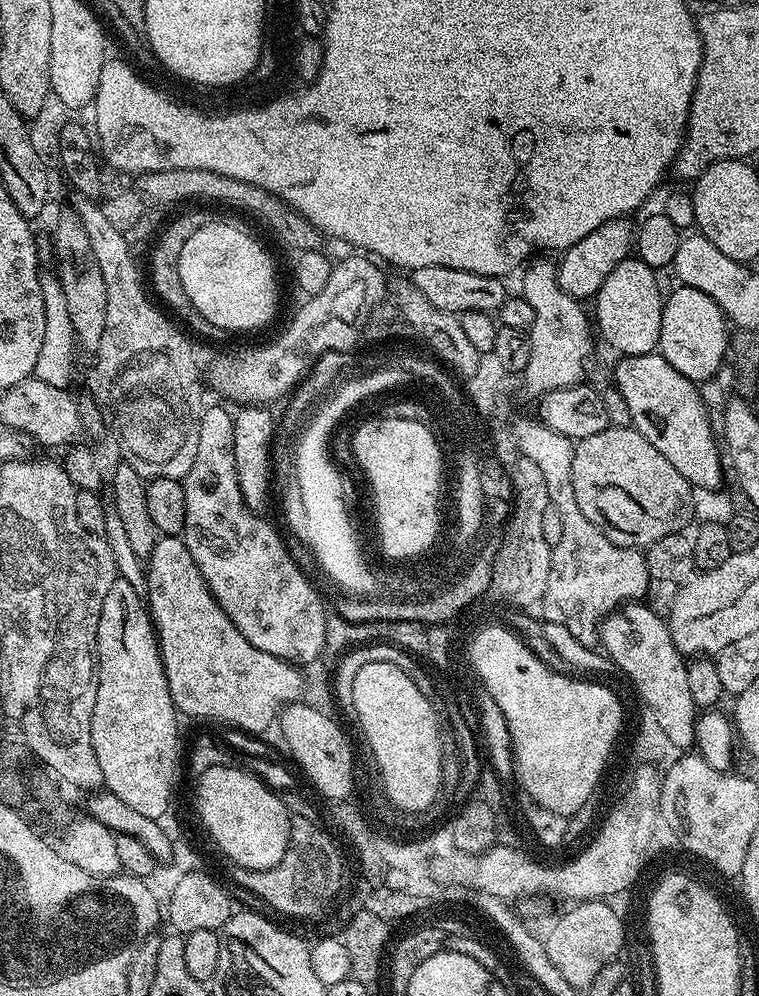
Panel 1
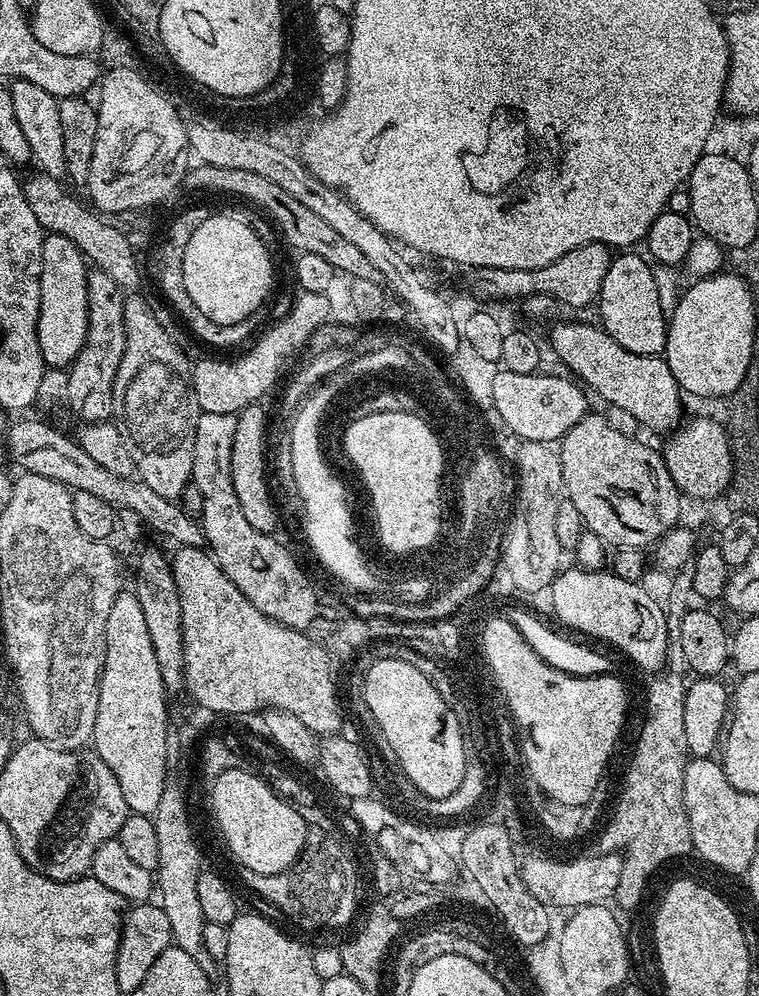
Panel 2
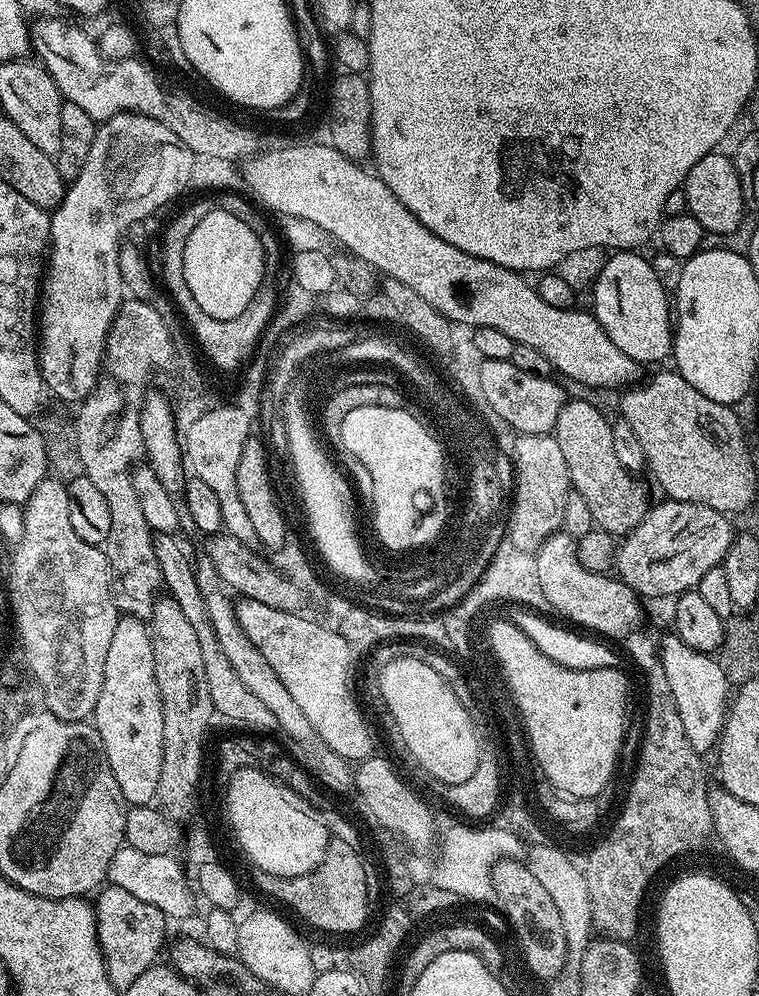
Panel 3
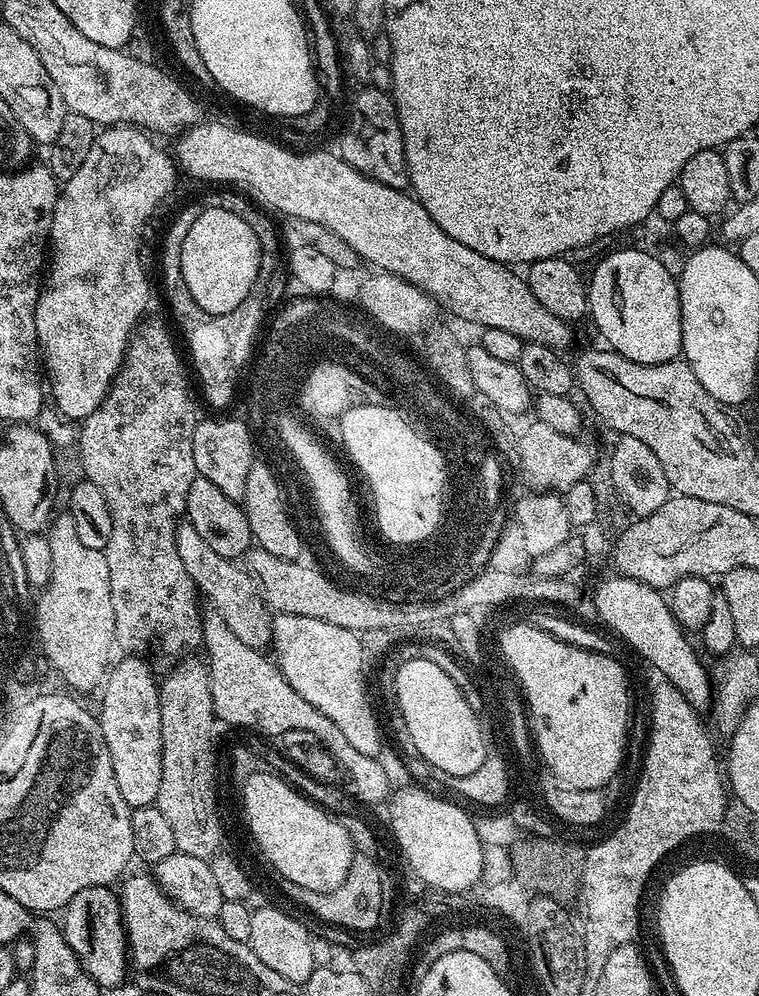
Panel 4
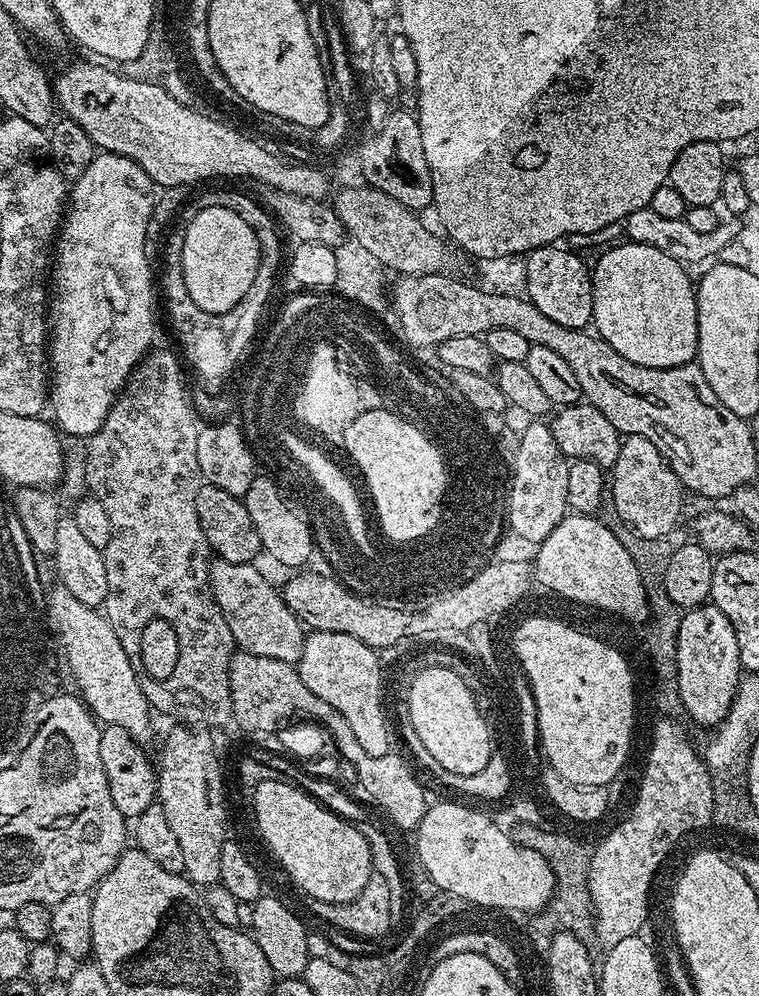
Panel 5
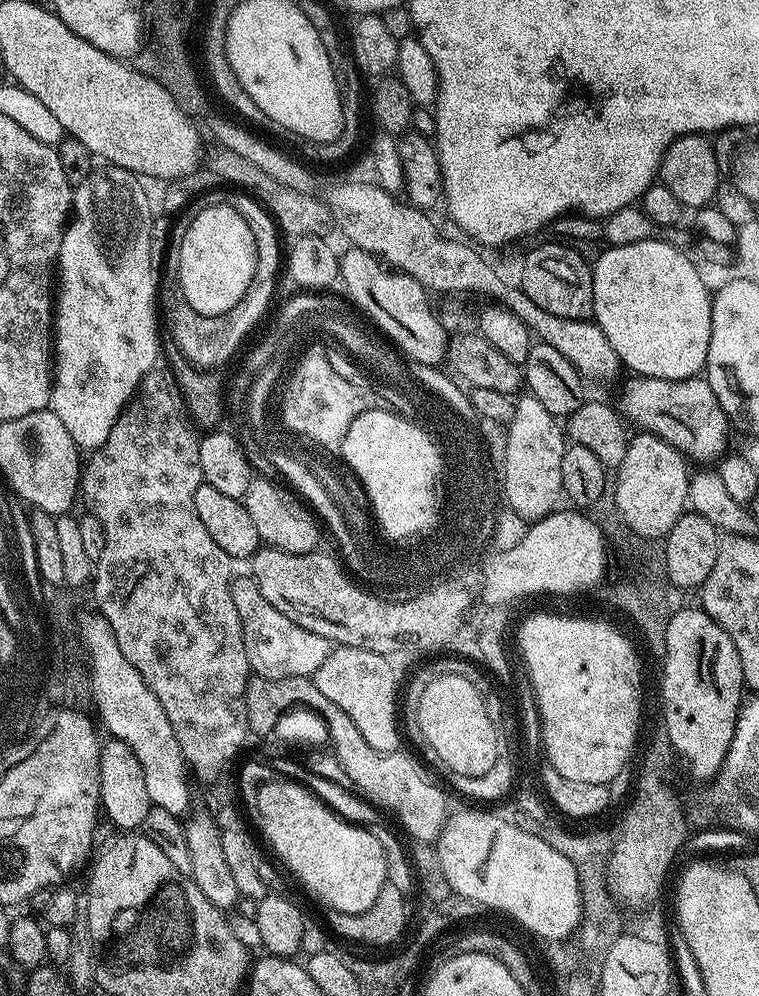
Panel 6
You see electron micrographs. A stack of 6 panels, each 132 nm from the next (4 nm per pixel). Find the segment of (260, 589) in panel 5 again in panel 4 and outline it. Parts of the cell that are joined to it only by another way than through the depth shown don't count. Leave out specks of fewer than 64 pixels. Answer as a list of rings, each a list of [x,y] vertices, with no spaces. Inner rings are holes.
[[[186,522],[176,525],[176,541],[178,542],[178,555],[182,558],[182,566],[186,566],[186,574],[196,584],[199,595],[207,603],[226,618],[226,626],[234,630],[235,636],[246,646],[251,648],[267,649],[272,642],[272,616],[256,583],[237,561],[222,558],[207,542]]]

